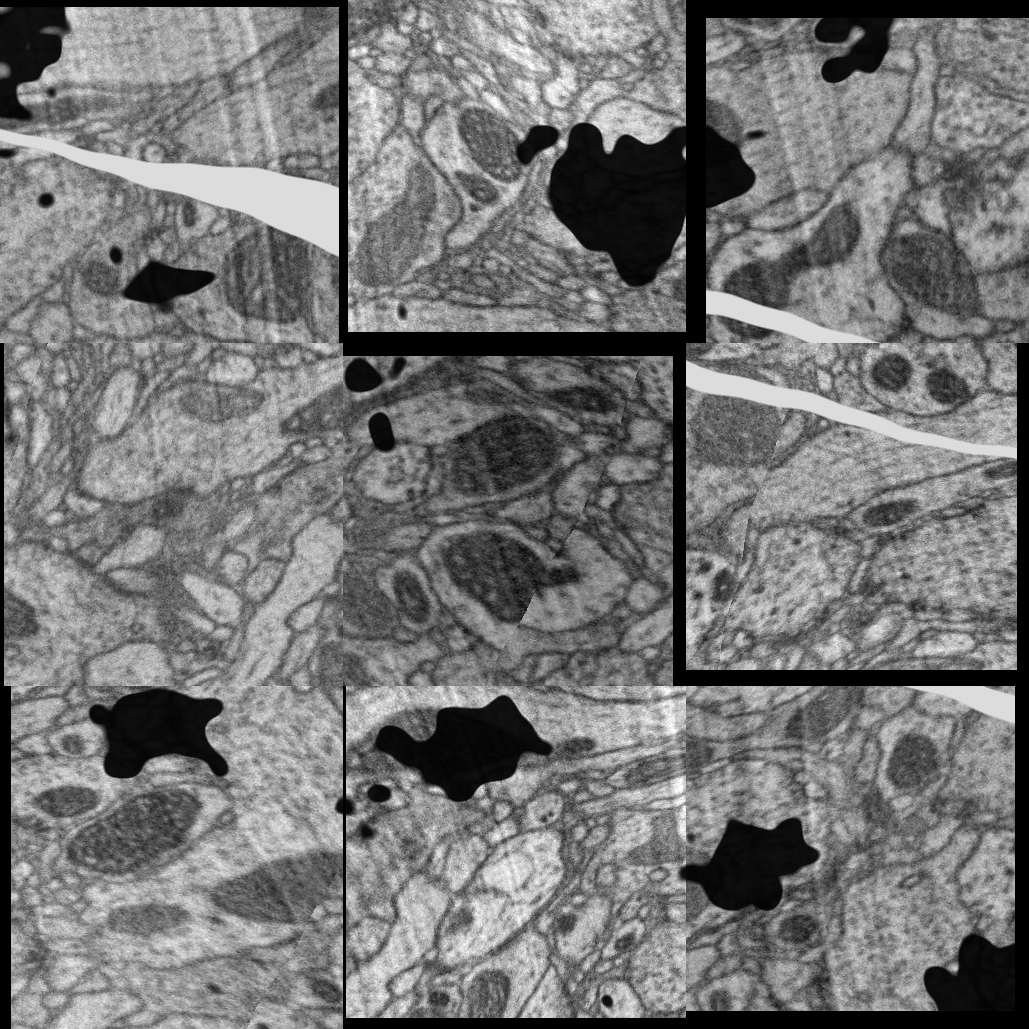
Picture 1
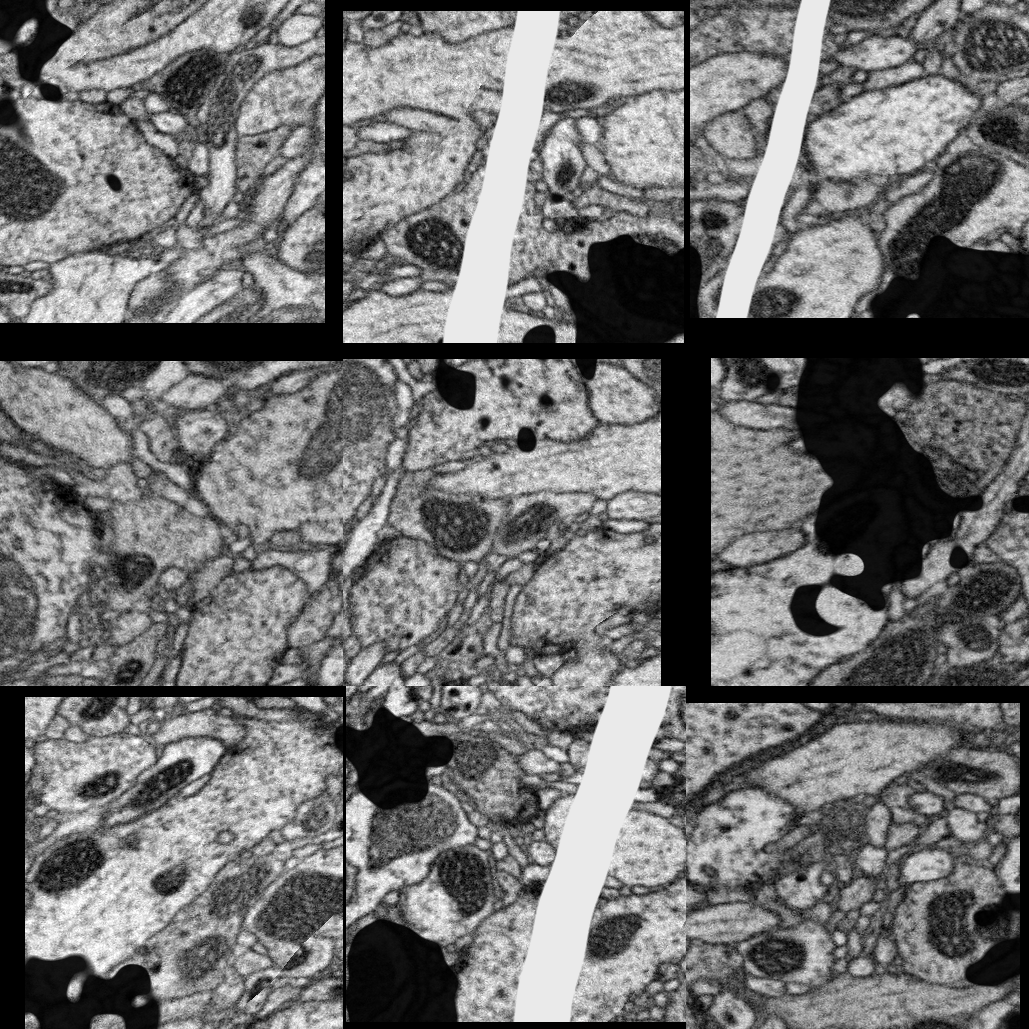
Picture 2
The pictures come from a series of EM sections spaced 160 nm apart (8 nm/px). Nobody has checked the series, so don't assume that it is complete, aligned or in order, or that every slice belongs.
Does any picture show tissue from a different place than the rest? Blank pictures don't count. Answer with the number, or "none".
none

